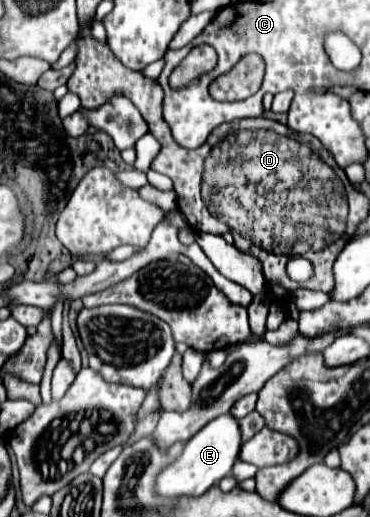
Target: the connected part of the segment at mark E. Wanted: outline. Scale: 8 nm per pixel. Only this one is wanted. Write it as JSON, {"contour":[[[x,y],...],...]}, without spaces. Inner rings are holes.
{"contour":[[[221,415],[219,419],[213,419],[207,423],[189,443],[185,443],[185,449],[181,457],[177,457],[157,479],[157,493],[163,497],[177,497],[177,495],[203,495],[209,487],[217,485],[225,475],[231,475],[233,463],[239,457],[243,439],[241,439],[241,427],[239,421],[233,419],[233,415]]]}

